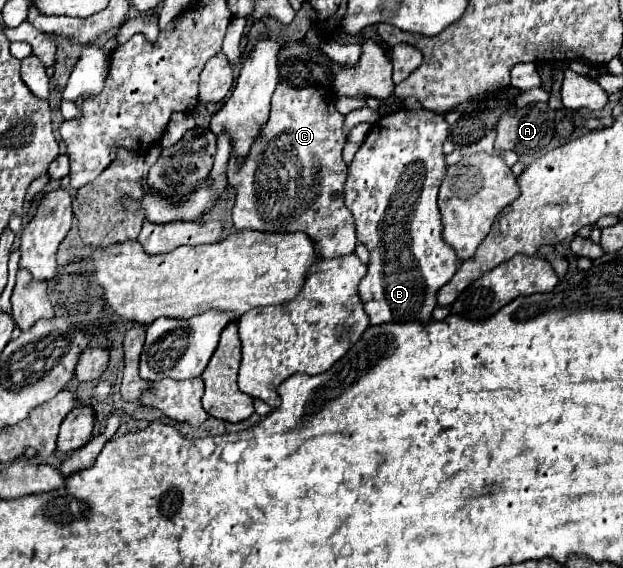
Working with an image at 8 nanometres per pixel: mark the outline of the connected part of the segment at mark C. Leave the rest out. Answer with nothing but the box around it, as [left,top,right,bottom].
[229,78,355,260]

